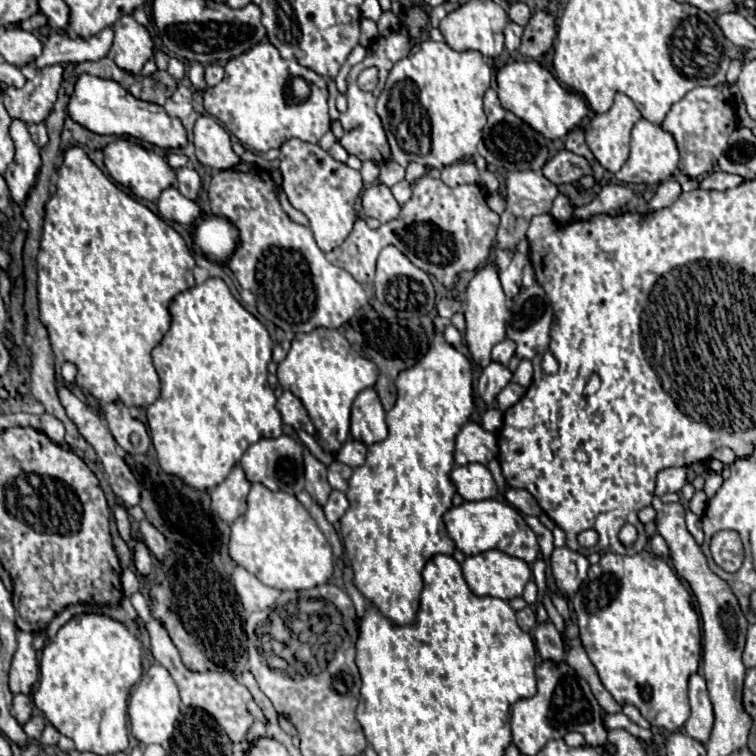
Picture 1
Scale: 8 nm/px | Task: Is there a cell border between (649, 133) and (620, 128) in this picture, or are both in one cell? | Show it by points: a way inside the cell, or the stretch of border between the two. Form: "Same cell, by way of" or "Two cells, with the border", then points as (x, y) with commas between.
Two cells, with the border (615, 173), (628, 160), (632, 128), (642, 118)

